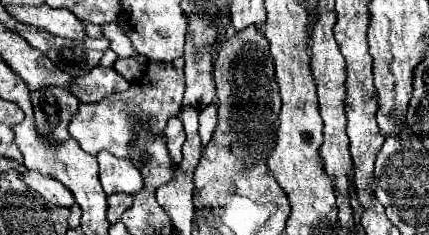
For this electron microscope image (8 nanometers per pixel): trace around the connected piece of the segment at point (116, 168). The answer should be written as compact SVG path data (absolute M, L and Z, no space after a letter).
M101 151L97 155L97 161L99 161L99 179L107 195L141 191L143 177L129 159L117 159L115 155Z

